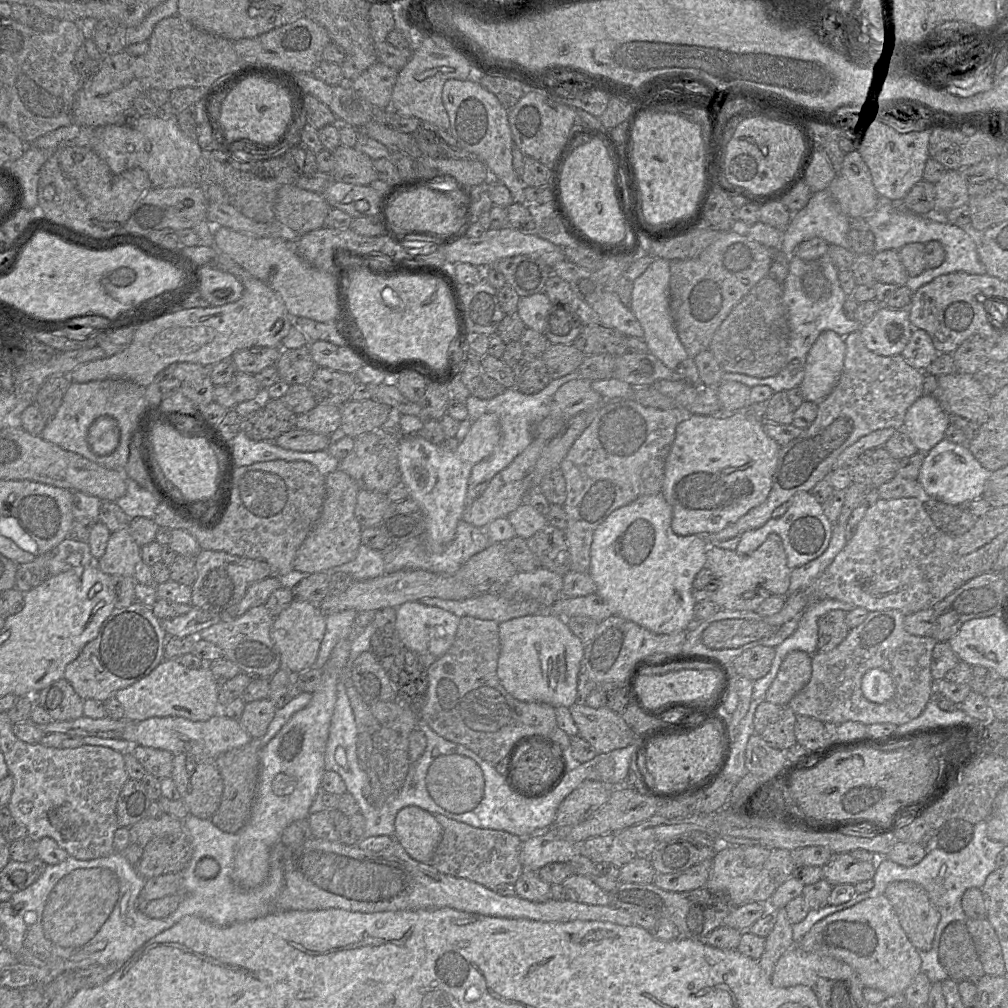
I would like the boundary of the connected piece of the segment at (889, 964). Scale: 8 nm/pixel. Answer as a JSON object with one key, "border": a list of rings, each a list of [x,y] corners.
{"border":[[[884,894],[868,898],[855,905],[832,913],[815,923],[796,945],[805,952],[835,958],[849,965],[864,987],[874,988],[887,996],[904,994],[921,971],[921,957],[900,925],[898,916]]]}

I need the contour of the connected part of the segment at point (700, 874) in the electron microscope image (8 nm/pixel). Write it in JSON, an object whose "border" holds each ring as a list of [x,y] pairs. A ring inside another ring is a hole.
{"border":[[[706,859],[680,873],[657,873],[653,884],[671,892],[687,892],[704,888],[709,878],[711,867],[712,859]]]}

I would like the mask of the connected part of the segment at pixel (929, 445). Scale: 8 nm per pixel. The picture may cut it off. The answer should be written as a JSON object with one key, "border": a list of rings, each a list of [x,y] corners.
{"border":[[[923,394],[907,410],[902,430],[917,447],[927,454],[944,439],[950,425],[949,415],[934,396]]]}

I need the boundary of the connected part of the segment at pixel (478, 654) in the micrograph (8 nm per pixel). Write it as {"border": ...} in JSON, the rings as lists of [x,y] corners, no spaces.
{"border":[[[470,616],[460,617],[452,646],[427,670],[428,689],[420,713],[421,721],[425,722],[436,734],[469,748],[492,765],[497,765],[505,759],[512,746],[520,738],[536,734],[550,738],[551,732],[558,727],[554,706],[541,702],[517,700],[501,685],[497,675],[500,652],[498,623]]]}

